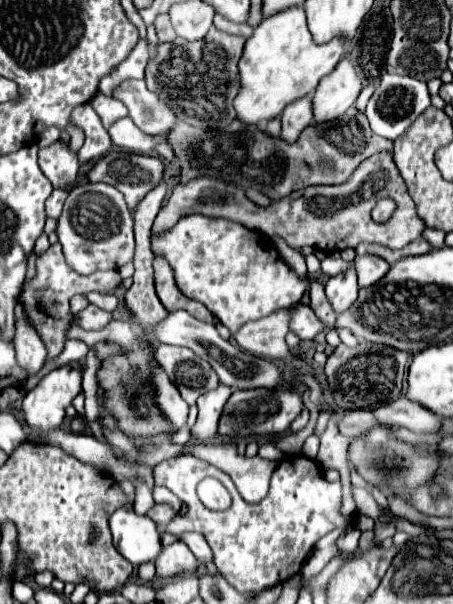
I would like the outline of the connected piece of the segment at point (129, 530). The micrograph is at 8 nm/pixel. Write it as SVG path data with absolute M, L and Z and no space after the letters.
M130 480L120 482L126 494L126 504L110 516L110 530L114 536L114 548L134 566L152 562L160 554L160 534L156 524L148 516L138 516L132 510L134 486Z

